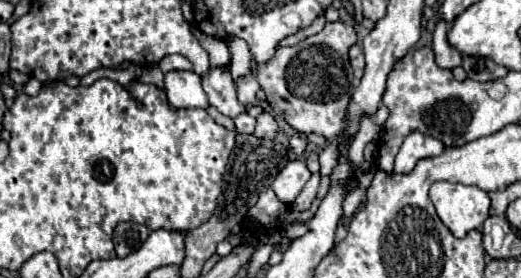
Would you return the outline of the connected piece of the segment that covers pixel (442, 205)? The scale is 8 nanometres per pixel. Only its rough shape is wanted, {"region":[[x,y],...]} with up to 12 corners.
{"region":[[435,182],[429,190],[441,222],[463,238],[489,216],[477,186]]}

